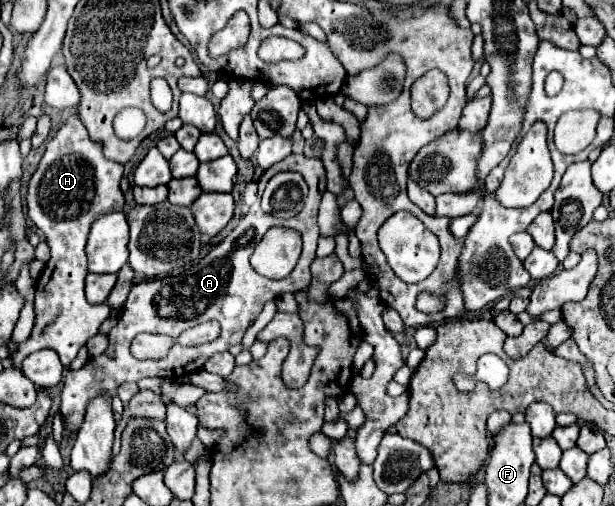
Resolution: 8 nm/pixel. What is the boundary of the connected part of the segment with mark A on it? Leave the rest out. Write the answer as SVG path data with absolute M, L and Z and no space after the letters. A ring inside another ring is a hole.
M290 154L280 164L274 164L274 168L264 170L258 184L264 186L264 182L268 182L274 174L284 172L284 170L302 172L304 180L310 186L306 208L296 218L290 218L290 220L279 218L277 221L273 214L262 212L260 202L258 202L256 208L246 212L246 216L238 222L238 226L190 270L132 284L130 296L128 296L126 304L122 306L122 314L118 316L118 324L108 334L108 340L110 340L108 350L100 356L90 358L80 370L68 370L68 374L64 378L60 412L64 414L68 434L78 432L78 428L82 426L84 414L86 414L86 406L96 396L110 394L114 398L120 384L138 382L146 376L160 376L160 378L176 380L176 378L190 376L192 372L198 372L212 354L226 352L230 346L242 342L246 328L260 316L266 302L278 298L284 292L292 292L292 294L300 292L302 288L306 288L310 284L310 264L316 258L316 244L320 238L316 216L318 216L318 204L320 204L322 190L326 190L326 172L318 158L308 158L304 154ZM274 226L292 228L292 230L300 232L300 236L304 240L304 250L298 260L298 266L292 270L292 274L288 278L282 278L282 280L264 278L250 266L250 256L252 256L254 248L258 246L258 242L262 240L266 230ZM206 320L218 320L222 324L222 334L212 344L196 346L196 348L174 344L162 360L136 360L130 354L130 342L140 332L166 334L166 336L178 338L184 330L188 330L196 324L202 324Z

